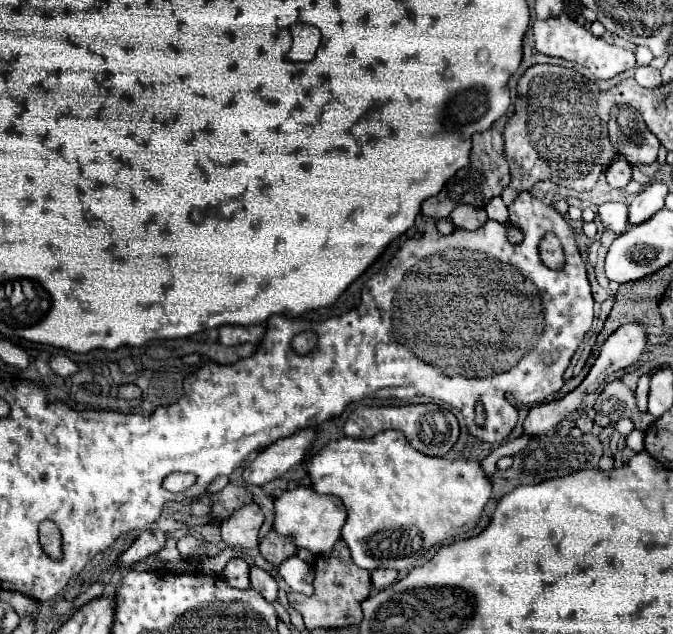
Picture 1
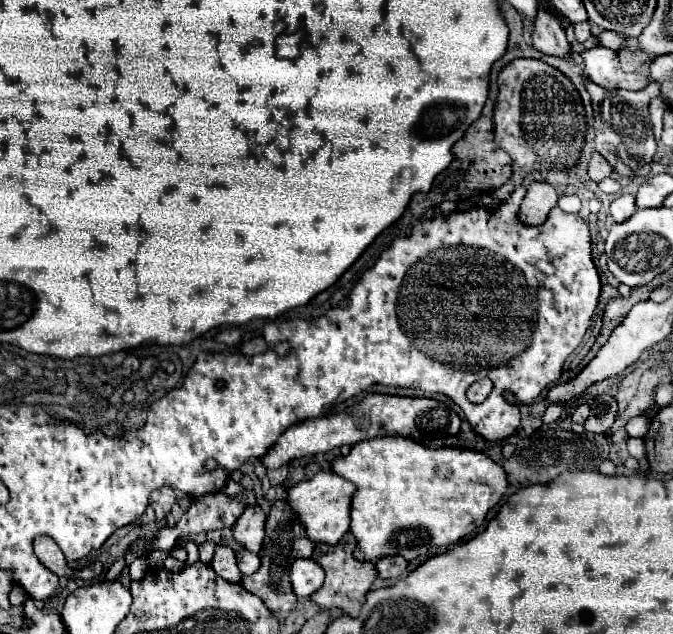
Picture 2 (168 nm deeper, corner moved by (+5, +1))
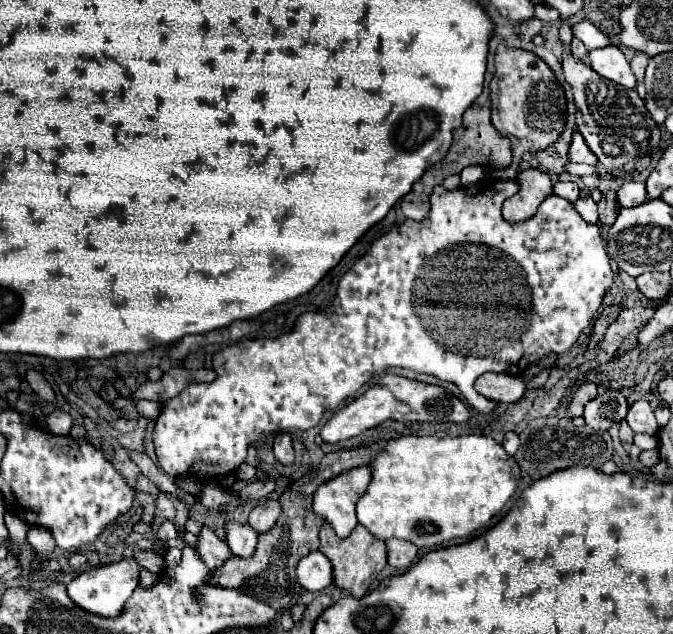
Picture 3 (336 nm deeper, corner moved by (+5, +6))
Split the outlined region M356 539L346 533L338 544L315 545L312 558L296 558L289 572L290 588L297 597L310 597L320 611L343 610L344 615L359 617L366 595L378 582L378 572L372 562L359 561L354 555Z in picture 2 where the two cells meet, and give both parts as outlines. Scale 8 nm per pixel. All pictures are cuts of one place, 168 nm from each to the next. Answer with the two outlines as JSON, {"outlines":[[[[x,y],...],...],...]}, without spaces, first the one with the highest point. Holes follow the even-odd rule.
{"outlines":[[[[346,533],[338,544],[330,545],[319,543],[315,545],[313,560],[320,564],[325,572],[325,578],[321,588],[310,597],[311,602],[317,605],[320,611],[334,609],[343,610],[344,615],[353,618],[359,617],[362,604],[365,603],[366,595],[378,582],[378,572],[372,562],[359,561],[354,555],[356,539],[351,533]]],[[[296,558],[289,572],[290,588],[297,597],[311,597],[325,578],[325,572],[313,558]]]]}

